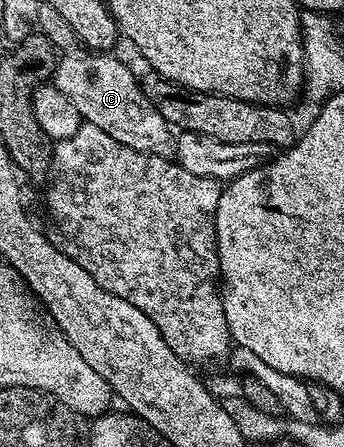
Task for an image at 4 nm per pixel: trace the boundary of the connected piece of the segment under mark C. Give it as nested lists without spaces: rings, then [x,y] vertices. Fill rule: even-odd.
[[[68,51],[58,57],[53,83],[69,102],[73,102],[73,106],[77,106],[77,114],[81,114],[84,122],[97,126],[97,130],[105,130],[109,138],[117,138],[117,142],[138,152],[163,154],[172,147],[173,132],[167,120],[157,114],[153,102],[145,98],[137,83],[137,76],[115,54]]]

